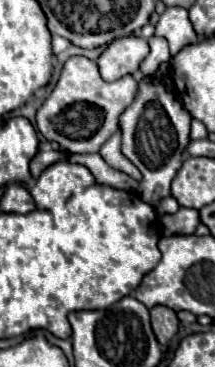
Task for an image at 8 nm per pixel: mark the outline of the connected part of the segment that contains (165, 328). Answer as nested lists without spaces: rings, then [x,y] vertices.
[[[155,306],[155,308],[151,308],[151,326],[153,326],[153,332],[155,332],[159,344],[167,344],[177,334],[179,318],[171,308]]]

